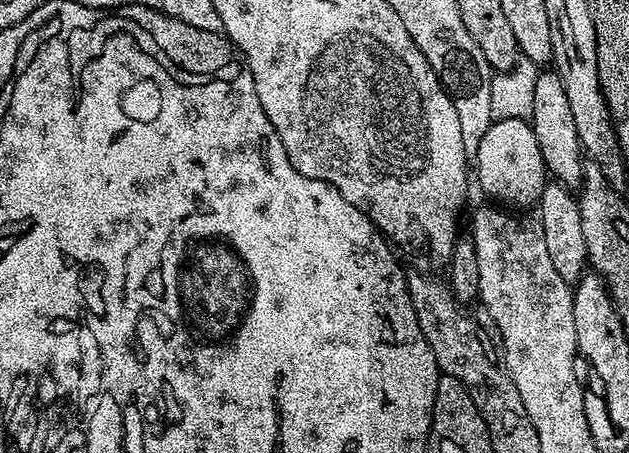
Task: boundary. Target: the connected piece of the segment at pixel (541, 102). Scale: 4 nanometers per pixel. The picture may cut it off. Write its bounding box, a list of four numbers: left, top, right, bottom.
[530,69,584,189]

